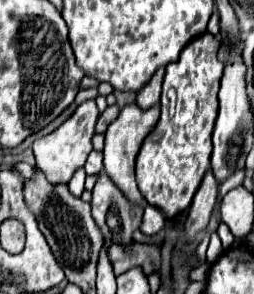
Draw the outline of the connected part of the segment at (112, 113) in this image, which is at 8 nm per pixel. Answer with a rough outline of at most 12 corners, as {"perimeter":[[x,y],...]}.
{"perimeter":[[118,105],[108,107],[96,123],[96,133],[106,127],[118,117]]}

